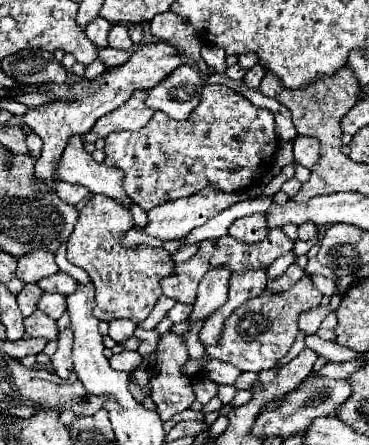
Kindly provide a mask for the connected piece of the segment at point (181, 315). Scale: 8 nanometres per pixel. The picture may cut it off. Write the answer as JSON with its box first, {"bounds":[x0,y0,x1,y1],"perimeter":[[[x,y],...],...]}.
{"bounds":[167,303,191,323],"perimeter":[[[177,303],[169,313],[167,313],[167,317],[173,321],[173,323],[181,323],[181,321],[185,321],[187,319],[187,315],[189,315],[189,311],[191,311],[191,305],[183,305],[183,303]]]}

